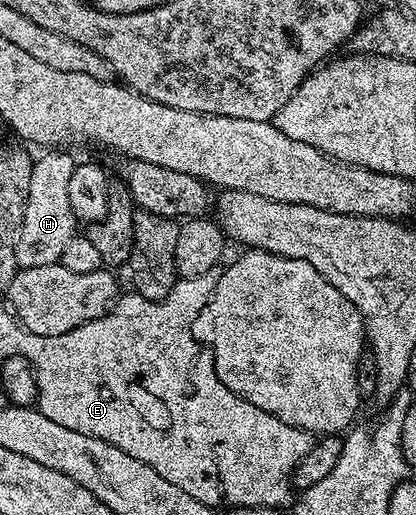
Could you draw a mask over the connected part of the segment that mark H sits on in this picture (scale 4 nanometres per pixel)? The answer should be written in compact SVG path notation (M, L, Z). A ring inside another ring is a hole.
M48 150L45 156L36 156L32 173L30 174L30 194L26 202L26 210L22 218L22 226L16 243L16 262L20 268L33 268L34 266L50 266L58 264L62 258L62 250L66 250L66 242L78 235L78 221L74 210L70 210L70 174L74 174L77 161L72 160L71 151Z

